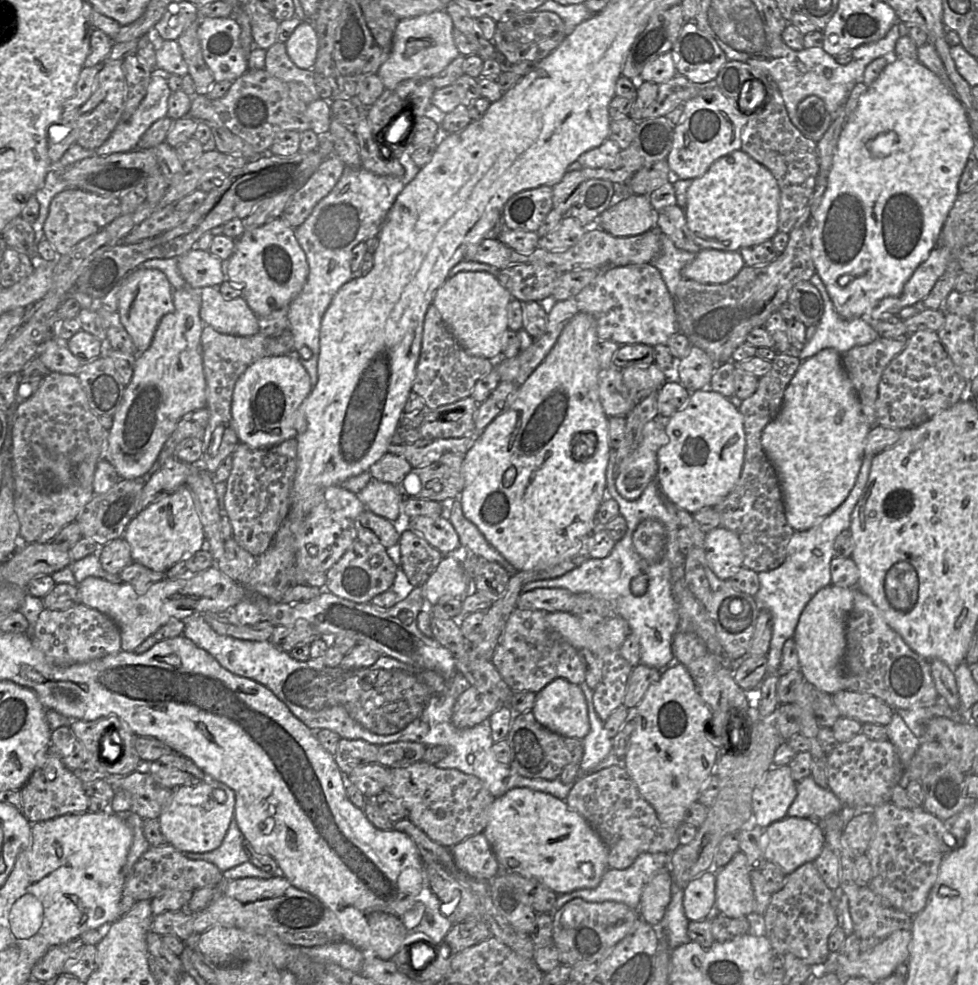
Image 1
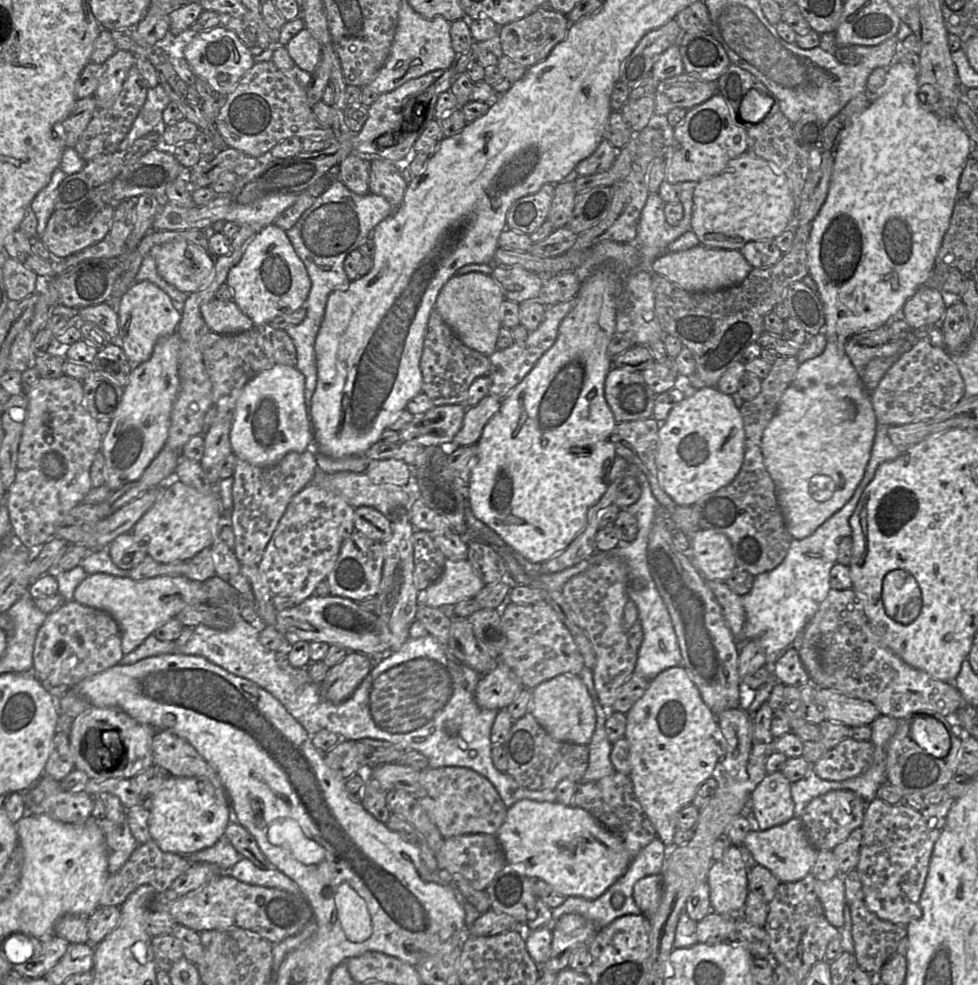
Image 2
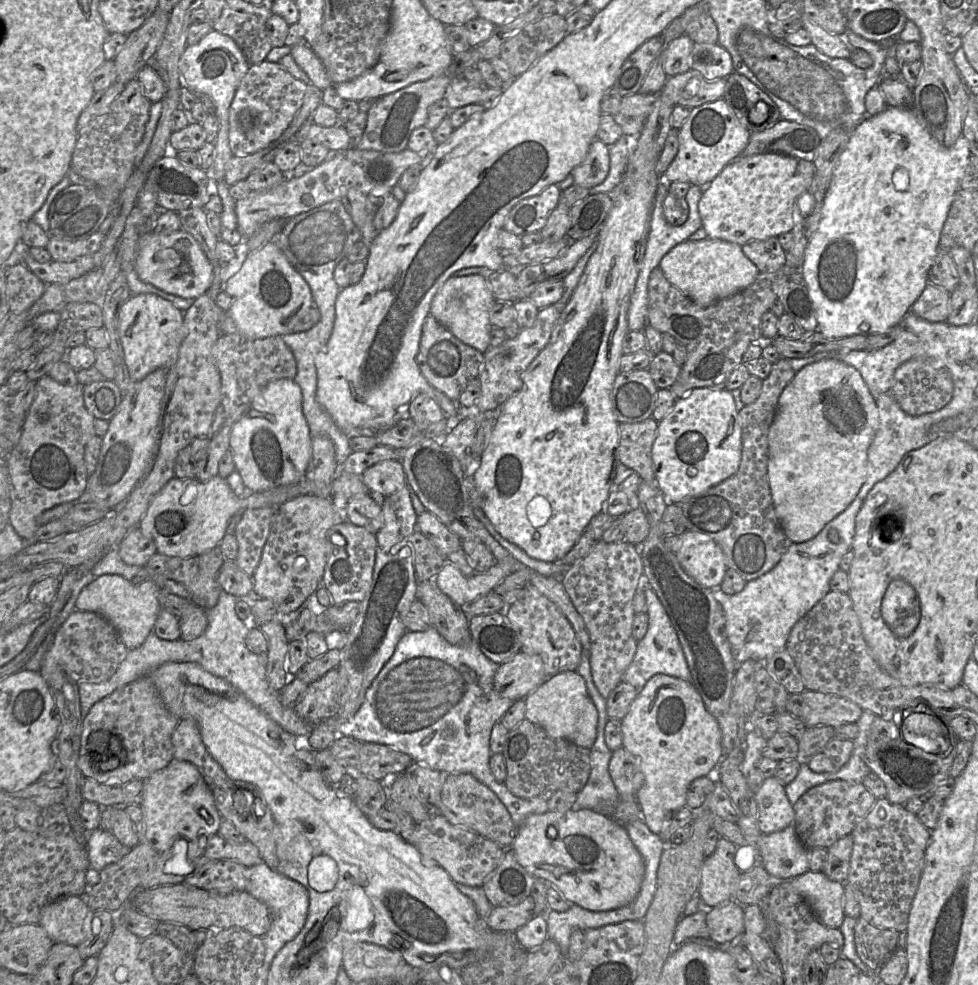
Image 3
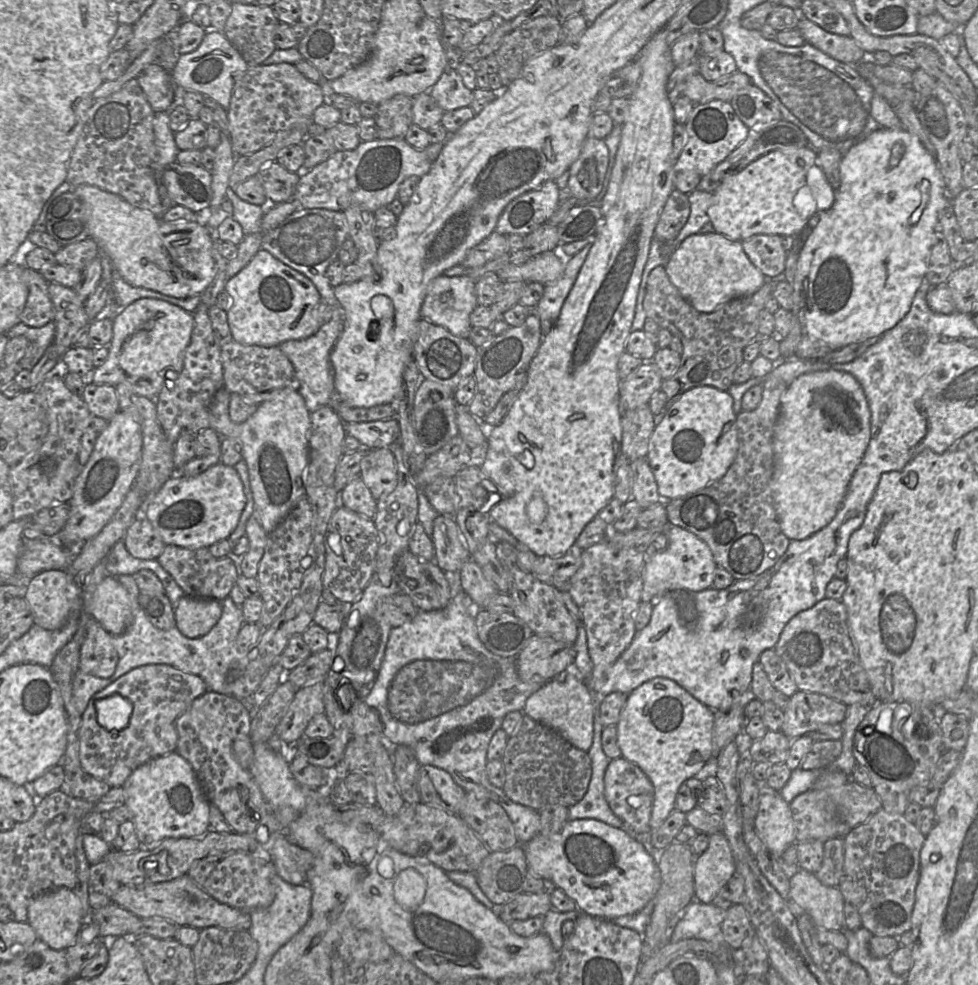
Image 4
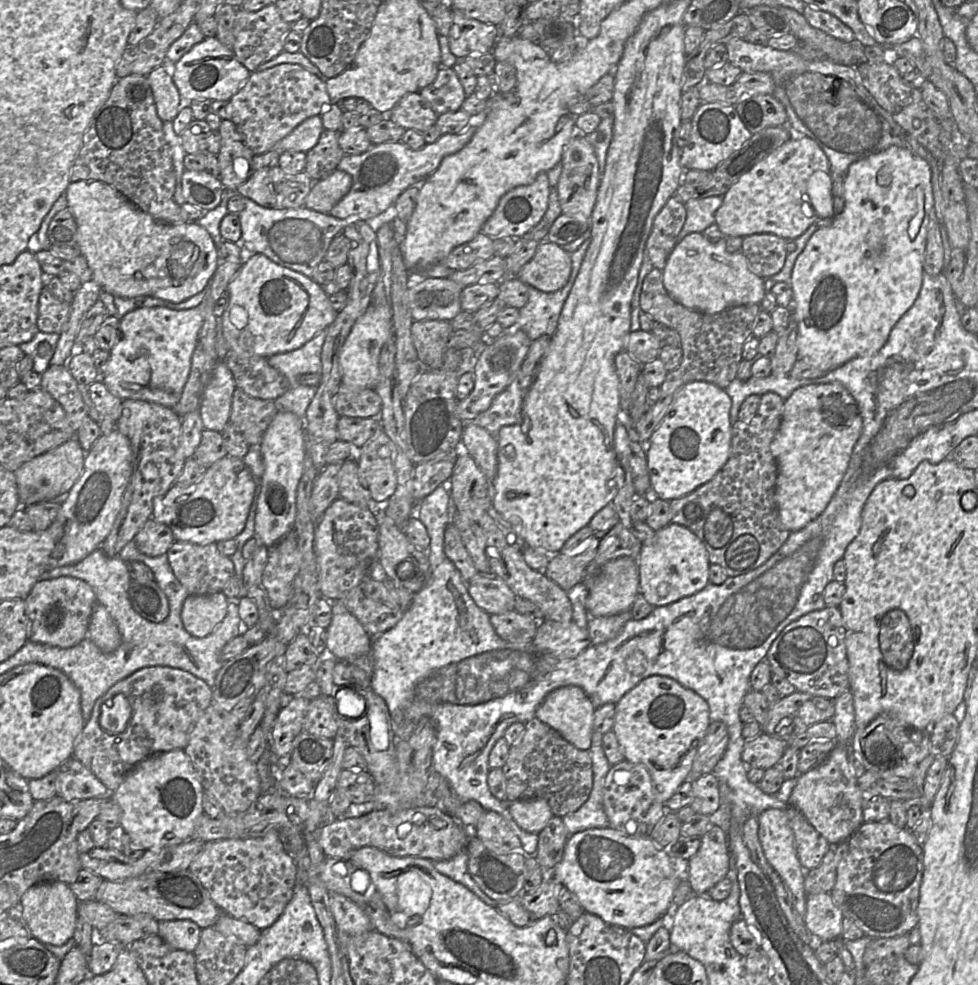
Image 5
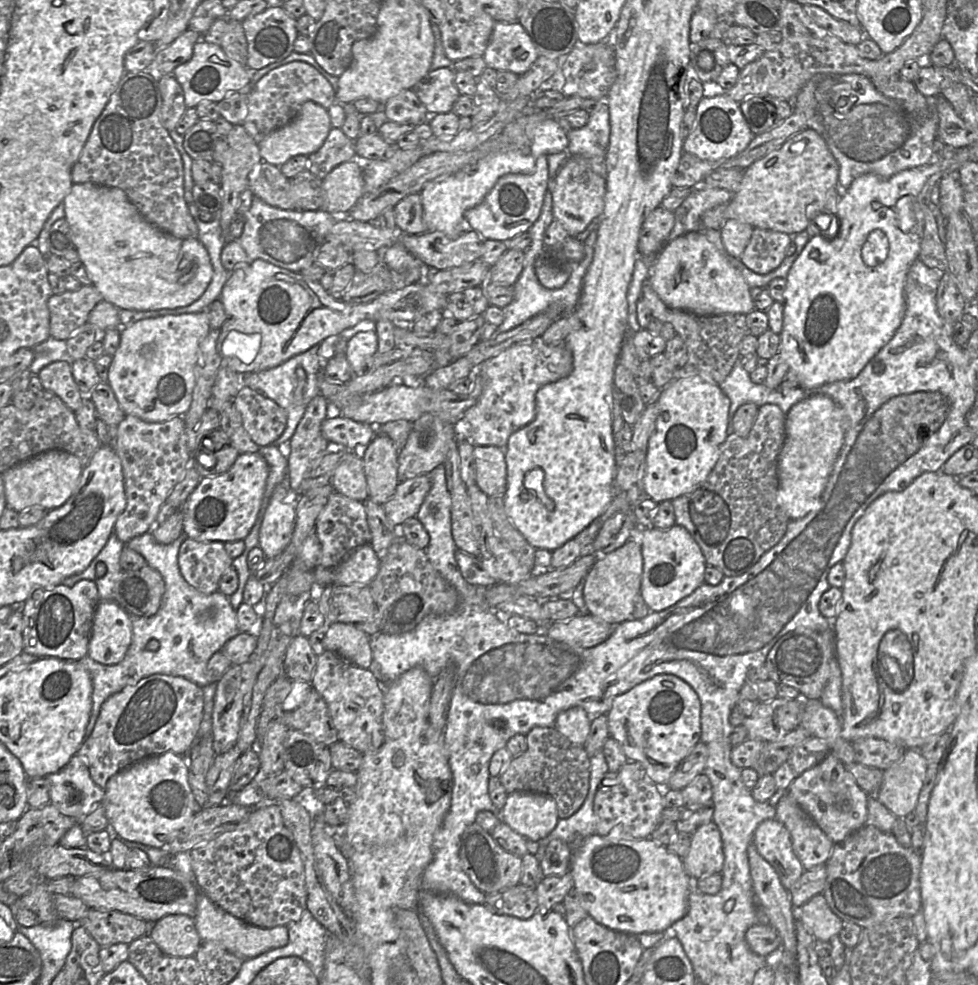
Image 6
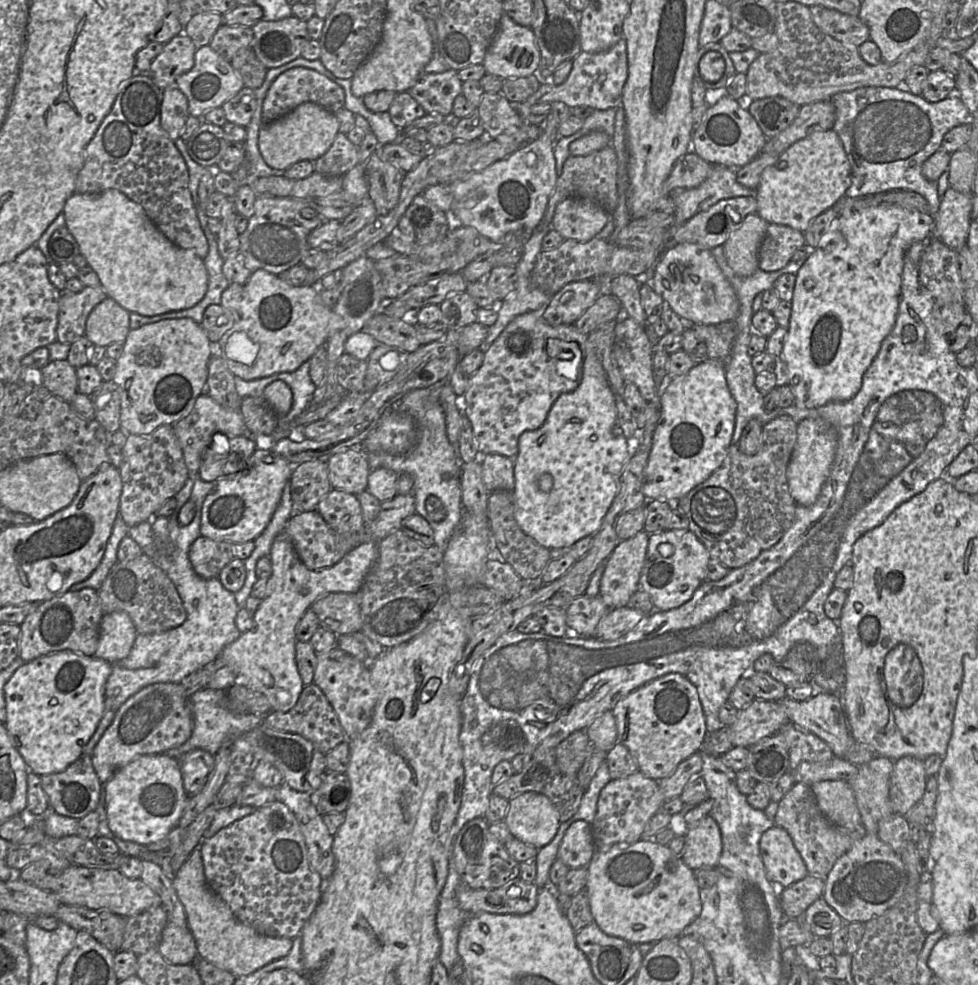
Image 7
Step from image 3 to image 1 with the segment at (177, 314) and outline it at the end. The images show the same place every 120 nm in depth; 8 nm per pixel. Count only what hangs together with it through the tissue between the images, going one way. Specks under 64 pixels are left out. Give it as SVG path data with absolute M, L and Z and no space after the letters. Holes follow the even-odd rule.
M137 268L123 281L118 293L117 311L138 354L149 348L160 319L174 311L173 290L165 274L157 269Z

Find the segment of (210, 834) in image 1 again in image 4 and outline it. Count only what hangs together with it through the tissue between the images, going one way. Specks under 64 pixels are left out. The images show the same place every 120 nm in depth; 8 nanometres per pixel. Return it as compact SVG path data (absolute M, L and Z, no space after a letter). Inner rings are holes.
M176 751L136 768L122 786L124 805L133 814L131 822L140 850L153 850L170 838L196 838L209 829L210 803L191 765Z

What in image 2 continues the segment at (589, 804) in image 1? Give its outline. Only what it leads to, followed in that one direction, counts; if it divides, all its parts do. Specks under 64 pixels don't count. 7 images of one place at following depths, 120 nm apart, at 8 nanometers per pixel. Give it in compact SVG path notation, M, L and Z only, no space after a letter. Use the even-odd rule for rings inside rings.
M615 771L596 781L578 783L572 806L582 808L623 842L631 860L656 837L656 830L637 800L628 775Z

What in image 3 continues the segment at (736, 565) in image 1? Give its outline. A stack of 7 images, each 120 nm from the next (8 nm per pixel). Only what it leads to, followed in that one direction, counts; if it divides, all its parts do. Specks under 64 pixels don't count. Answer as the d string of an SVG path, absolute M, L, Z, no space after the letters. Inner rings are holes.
M686 530L676 556L684 571L697 583L713 590L720 588L728 568L722 549L710 536Z

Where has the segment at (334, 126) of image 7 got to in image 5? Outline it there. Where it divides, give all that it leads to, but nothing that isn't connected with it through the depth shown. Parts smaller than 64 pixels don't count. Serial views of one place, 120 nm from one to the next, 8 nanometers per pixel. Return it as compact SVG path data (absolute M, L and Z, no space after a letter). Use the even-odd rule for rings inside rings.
M320 115L309 117L286 137L278 141L272 149L278 153L285 151L306 153L317 144L323 130L324 127Z

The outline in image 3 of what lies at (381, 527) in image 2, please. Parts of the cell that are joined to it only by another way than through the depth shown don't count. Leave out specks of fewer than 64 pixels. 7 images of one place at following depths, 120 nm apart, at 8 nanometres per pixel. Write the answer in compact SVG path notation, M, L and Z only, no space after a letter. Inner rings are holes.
M356 494L347 505L347 520L377 534L383 526L383 511L370 494Z

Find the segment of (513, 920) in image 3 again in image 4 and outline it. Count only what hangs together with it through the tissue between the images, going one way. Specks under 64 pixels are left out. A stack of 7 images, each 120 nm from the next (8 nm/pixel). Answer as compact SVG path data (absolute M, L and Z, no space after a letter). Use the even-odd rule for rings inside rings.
M545 890L541 893L521 893L498 908L497 911L503 921L510 923L513 920L544 917L551 909L550 893Z

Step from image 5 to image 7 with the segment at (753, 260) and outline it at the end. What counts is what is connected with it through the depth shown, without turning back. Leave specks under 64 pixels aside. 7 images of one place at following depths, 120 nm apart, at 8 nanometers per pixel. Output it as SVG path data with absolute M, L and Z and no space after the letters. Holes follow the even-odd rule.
M769 224L759 248L759 268L766 272L784 268L804 244L802 231L786 225Z

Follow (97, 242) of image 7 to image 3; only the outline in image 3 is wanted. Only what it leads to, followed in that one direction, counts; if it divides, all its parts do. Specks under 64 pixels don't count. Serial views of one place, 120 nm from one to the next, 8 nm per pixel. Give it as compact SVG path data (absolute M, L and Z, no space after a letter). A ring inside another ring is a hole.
M183 230L169 234L154 231L141 234L137 244L135 270L143 282L185 299L196 299L204 294L210 287L213 274L213 267L200 244Z

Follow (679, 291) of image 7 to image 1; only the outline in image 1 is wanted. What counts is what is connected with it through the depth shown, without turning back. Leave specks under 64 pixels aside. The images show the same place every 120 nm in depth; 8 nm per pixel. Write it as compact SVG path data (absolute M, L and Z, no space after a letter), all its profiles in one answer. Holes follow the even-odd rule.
M704 249L682 269L681 274L685 279L703 284L723 284L734 278L744 266L739 251Z

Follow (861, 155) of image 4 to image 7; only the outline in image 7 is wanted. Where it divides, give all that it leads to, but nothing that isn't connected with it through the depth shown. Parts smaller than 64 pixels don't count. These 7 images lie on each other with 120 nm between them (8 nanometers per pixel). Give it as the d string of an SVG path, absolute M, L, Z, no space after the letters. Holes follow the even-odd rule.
M899 206L870 207L852 214L841 214L830 225L821 237L818 246L811 249L807 260L796 274L796 283L791 301L790 324L778 362L778 385L787 384L795 397L795 405L800 408L816 408L832 401L852 399L862 386L865 371L878 354L883 340L893 329L899 307L904 256L915 242L929 240L934 233L934 217L918 210L909 210Z

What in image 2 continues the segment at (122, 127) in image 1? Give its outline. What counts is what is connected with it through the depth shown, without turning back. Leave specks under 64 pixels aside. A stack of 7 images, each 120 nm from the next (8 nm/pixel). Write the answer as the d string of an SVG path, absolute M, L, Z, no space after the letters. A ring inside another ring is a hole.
M160 84L153 88L148 88L146 100L129 132L119 144L118 151L128 149L138 138L159 130L163 126L163 111L169 102L170 99Z

